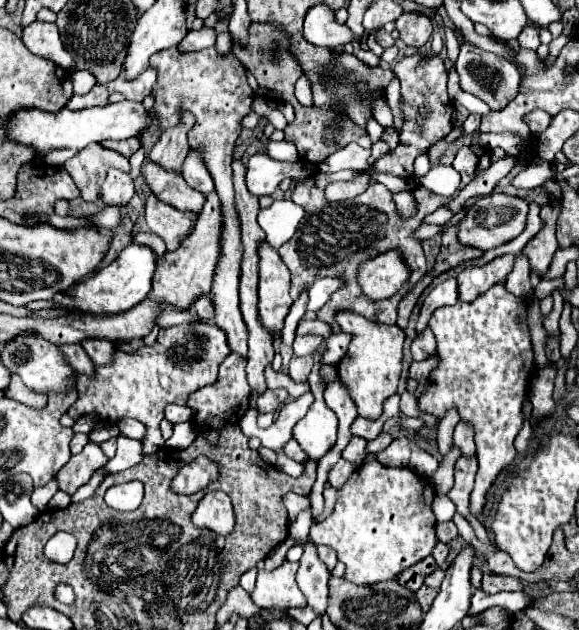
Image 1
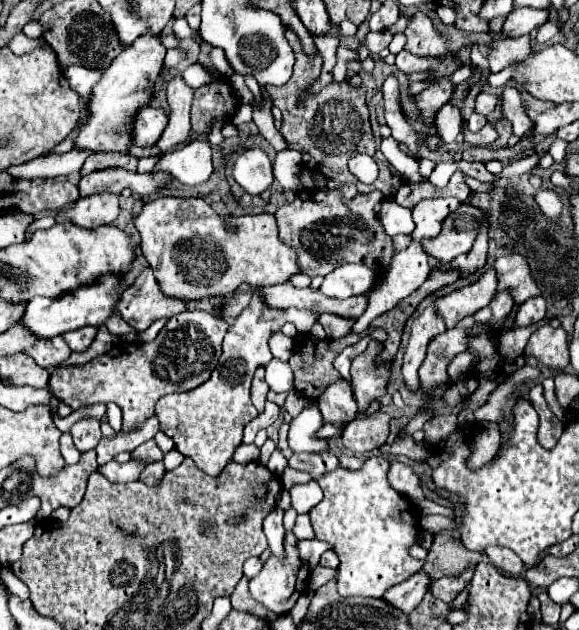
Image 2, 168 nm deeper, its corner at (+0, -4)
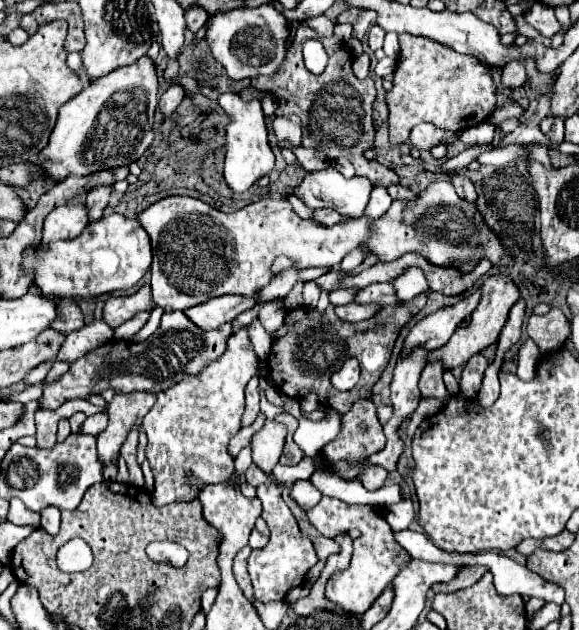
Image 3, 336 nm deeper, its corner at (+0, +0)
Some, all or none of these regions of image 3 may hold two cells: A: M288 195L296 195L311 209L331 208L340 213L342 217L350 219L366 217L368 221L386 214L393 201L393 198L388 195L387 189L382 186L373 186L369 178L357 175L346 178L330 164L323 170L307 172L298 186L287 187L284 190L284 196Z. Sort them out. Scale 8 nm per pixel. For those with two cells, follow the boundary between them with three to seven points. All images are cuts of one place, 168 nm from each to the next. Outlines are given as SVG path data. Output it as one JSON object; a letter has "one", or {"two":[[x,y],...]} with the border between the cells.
{"A":{"two":[[373,186],[369,200],[362,213],[363,216]]}}

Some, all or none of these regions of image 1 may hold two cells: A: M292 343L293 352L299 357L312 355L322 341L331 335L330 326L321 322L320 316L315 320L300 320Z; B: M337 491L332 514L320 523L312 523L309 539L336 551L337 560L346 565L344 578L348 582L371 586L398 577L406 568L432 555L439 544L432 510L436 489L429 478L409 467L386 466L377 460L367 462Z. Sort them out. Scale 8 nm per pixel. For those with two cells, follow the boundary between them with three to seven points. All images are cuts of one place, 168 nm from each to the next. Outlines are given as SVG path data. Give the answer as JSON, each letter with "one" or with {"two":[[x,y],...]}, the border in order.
{"A":{"two":[[297,335],[316,333],[324,338]]},"B":"one"}

